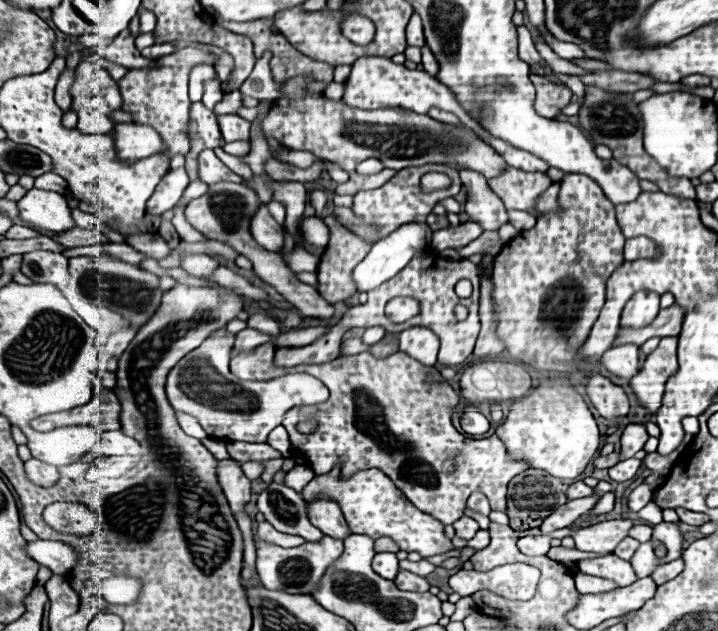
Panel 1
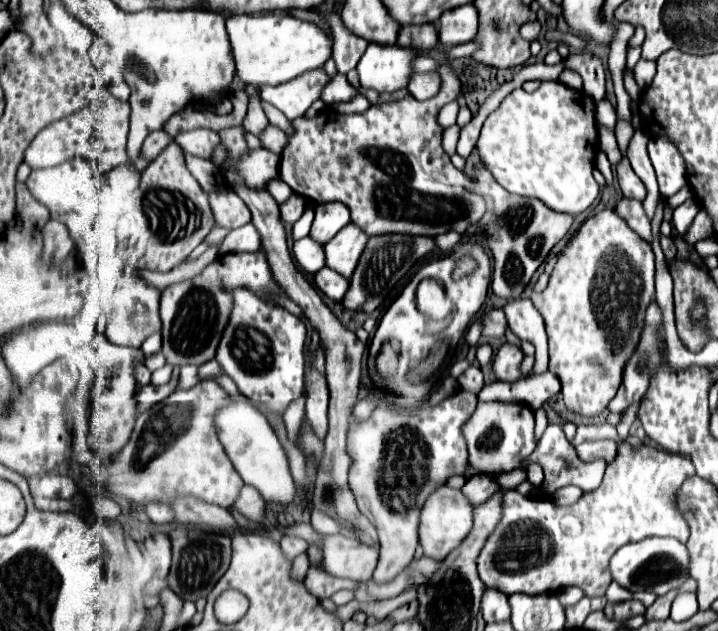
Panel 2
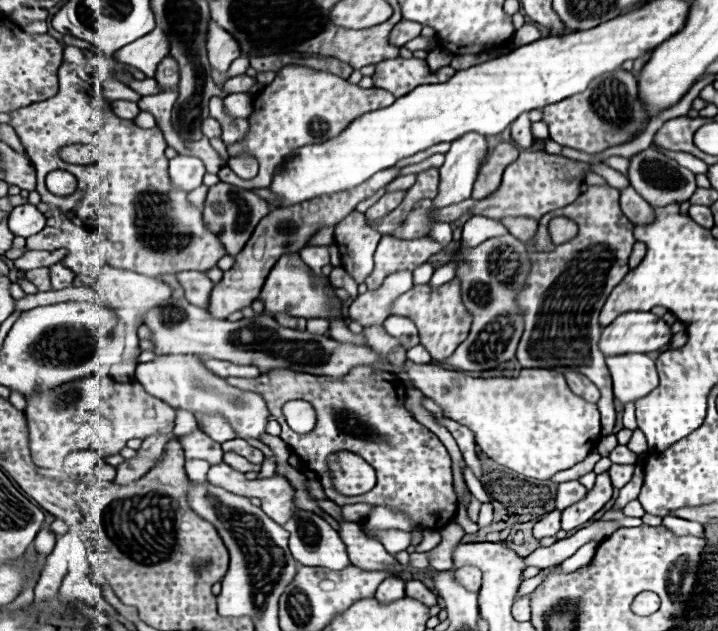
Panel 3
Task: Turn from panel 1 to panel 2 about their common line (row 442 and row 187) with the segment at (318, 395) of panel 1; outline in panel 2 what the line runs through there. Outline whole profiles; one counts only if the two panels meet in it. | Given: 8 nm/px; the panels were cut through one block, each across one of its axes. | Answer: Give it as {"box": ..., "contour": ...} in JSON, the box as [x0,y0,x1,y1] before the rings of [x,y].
{"box":[238,150,280,188],"contour":[[[250,150],[250,154],[240,158],[238,172],[248,186],[260,188],[278,176],[278,162],[280,156],[270,150]]]}

